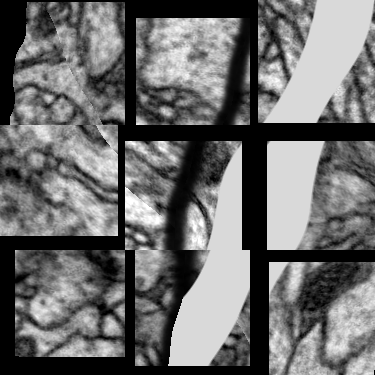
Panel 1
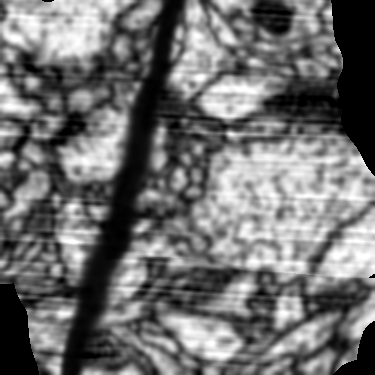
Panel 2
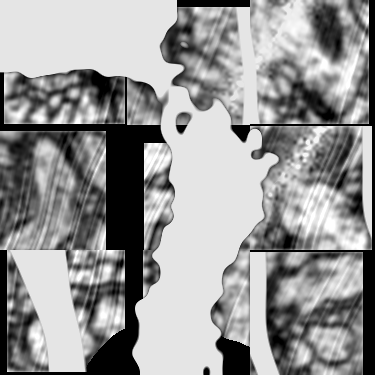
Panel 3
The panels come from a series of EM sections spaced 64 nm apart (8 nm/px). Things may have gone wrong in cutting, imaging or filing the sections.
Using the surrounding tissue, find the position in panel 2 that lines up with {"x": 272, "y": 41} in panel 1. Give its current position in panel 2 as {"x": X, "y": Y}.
{"x": 321, "y": 303}

